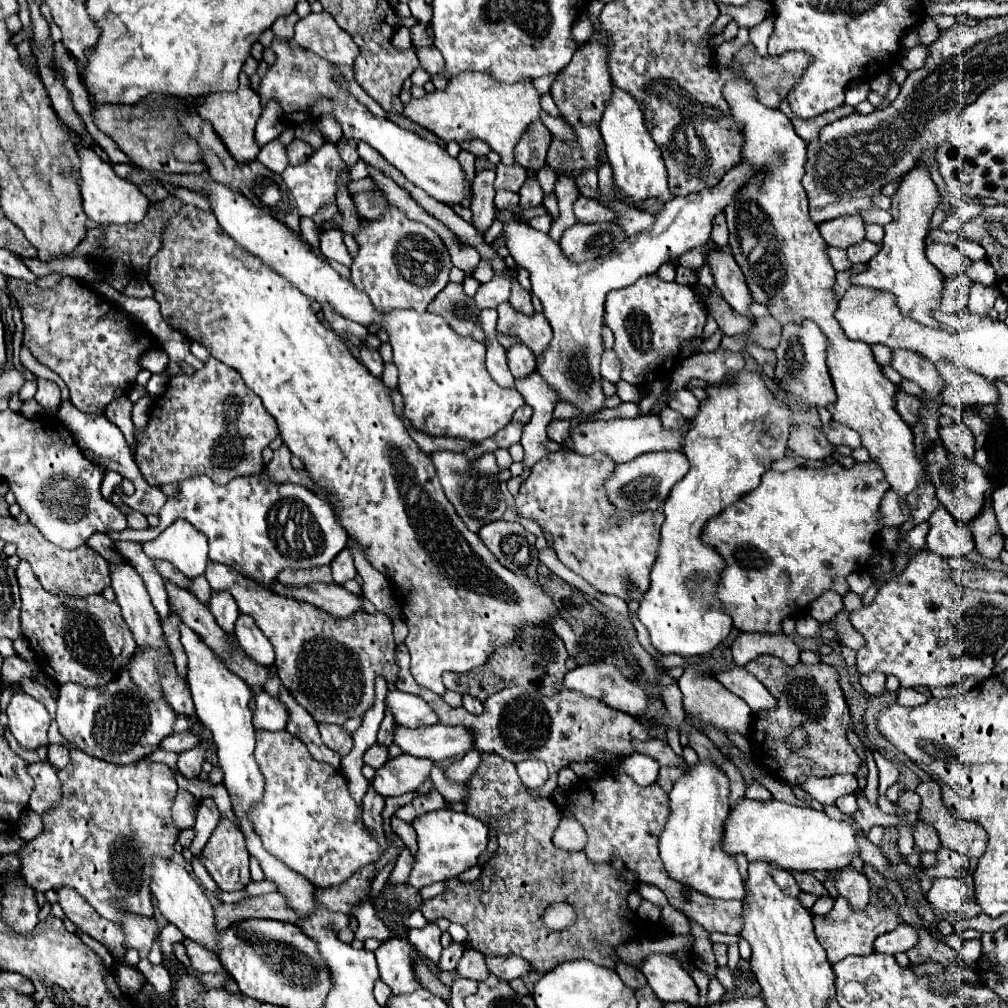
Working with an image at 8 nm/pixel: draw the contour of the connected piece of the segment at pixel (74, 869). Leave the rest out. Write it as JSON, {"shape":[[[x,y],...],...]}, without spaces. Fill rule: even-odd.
{"shape":[[[71,749],[71,759],[69,763],[57,771],[59,775],[59,781],[61,781],[61,801],[55,805],[55,809],[47,811],[43,815],[43,823],[45,823],[45,831],[39,835],[39,839],[33,839],[29,843],[25,843],[15,855],[21,863],[19,867],[19,873],[21,877],[25,879],[25,883],[29,883],[29,887],[33,887],[35,891],[49,891],[49,889],[59,889],[59,887],[73,887],[77,893],[81,893],[91,905],[93,909],[105,917],[105,919],[111,919],[115,923],[121,923],[119,919],[119,909],[125,909],[125,911],[131,911],[131,913],[137,913],[137,915],[147,915],[151,917],[153,915],[153,905],[151,905],[151,891],[149,891],[149,875],[151,875],[151,857],[153,855],[165,855],[165,857],[171,857],[173,855],[173,845],[177,841],[177,829],[173,827],[171,823],[171,811],[169,807],[173,805],[173,795],[177,793],[177,781],[175,781],[175,769],[167,767],[165,763],[155,763],[151,759],[141,759],[141,763],[131,763],[131,765],[115,765],[115,763],[107,763],[103,759],[95,759],[87,753],[83,753],[81,749]]]}

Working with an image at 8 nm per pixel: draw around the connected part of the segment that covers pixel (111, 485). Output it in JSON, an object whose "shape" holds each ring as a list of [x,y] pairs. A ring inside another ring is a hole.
{"shape":[[[107,471],[107,473],[105,473],[105,477],[103,477],[103,487],[101,487],[103,497],[105,497],[105,499],[111,499],[113,489],[115,489],[115,487],[117,487],[121,481],[123,481],[123,477],[121,475]]]}

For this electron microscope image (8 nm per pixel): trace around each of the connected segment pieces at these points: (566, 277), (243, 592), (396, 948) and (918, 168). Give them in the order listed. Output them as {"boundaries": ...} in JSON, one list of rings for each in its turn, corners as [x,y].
{"boundaries":[[[[735,165],[715,187],[671,199],[665,209],[655,215],[655,223],[649,231],[629,237],[625,243],[621,243],[621,247],[615,247],[605,257],[583,263],[569,261],[559,243],[551,241],[547,233],[541,233],[527,223],[515,221],[509,211],[501,211],[499,219],[505,223],[503,233],[507,239],[507,249],[515,263],[529,271],[533,293],[539,297],[543,313],[553,327],[553,339],[547,351],[537,359],[537,373],[559,395],[559,401],[567,401],[579,409],[579,413],[573,417],[575,423],[579,423],[583,417],[603,411],[607,401],[601,389],[599,373],[603,355],[601,329],[607,293],[631,285],[643,275],[655,273],[663,263],[669,261],[671,255],[679,257],[681,253],[701,247],[705,241],[709,241],[713,217],[717,211],[725,209],[741,183],[745,183],[745,175],[741,175],[741,167]]],[[[213,561],[207,563],[205,579],[213,591],[229,591],[239,611],[255,619],[257,627],[275,647],[275,667],[281,683],[317,723],[341,725],[349,717],[363,717],[375,699],[375,677],[383,675],[387,683],[397,681],[399,667],[395,663],[395,641],[387,615],[359,611],[351,617],[335,617],[311,603],[265,589],[233,571],[233,567]]],[[[393,937],[383,941],[383,945],[375,951],[375,957],[381,981],[387,983],[395,995],[409,993],[419,987],[419,981],[413,971],[413,961],[417,953],[407,939]]],[[[925,163],[915,165],[907,175],[901,177],[899,189],[891,197],[891,209],[893,221],[885,225],[885,239],[881,251],[869,261],[869,269],[865,273],[853,275],[853,285],[887,291],[895,295],[895,303],[901,309],[903,315],[915,319],[917,323],[925,327],[939,327],[945,329],[945,323],[939,323],[933,317],[933,311],[937,311],[941,303],[941,291],[943,291],[943,275],[937,271],[927,255],[925,255],[925,237],[929,233],[929,221],[939,203],[939,191],[931,179],[931,171]]]]}

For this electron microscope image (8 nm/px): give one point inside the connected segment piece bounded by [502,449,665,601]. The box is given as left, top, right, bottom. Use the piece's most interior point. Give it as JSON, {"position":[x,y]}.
{"position":[563,494]}

